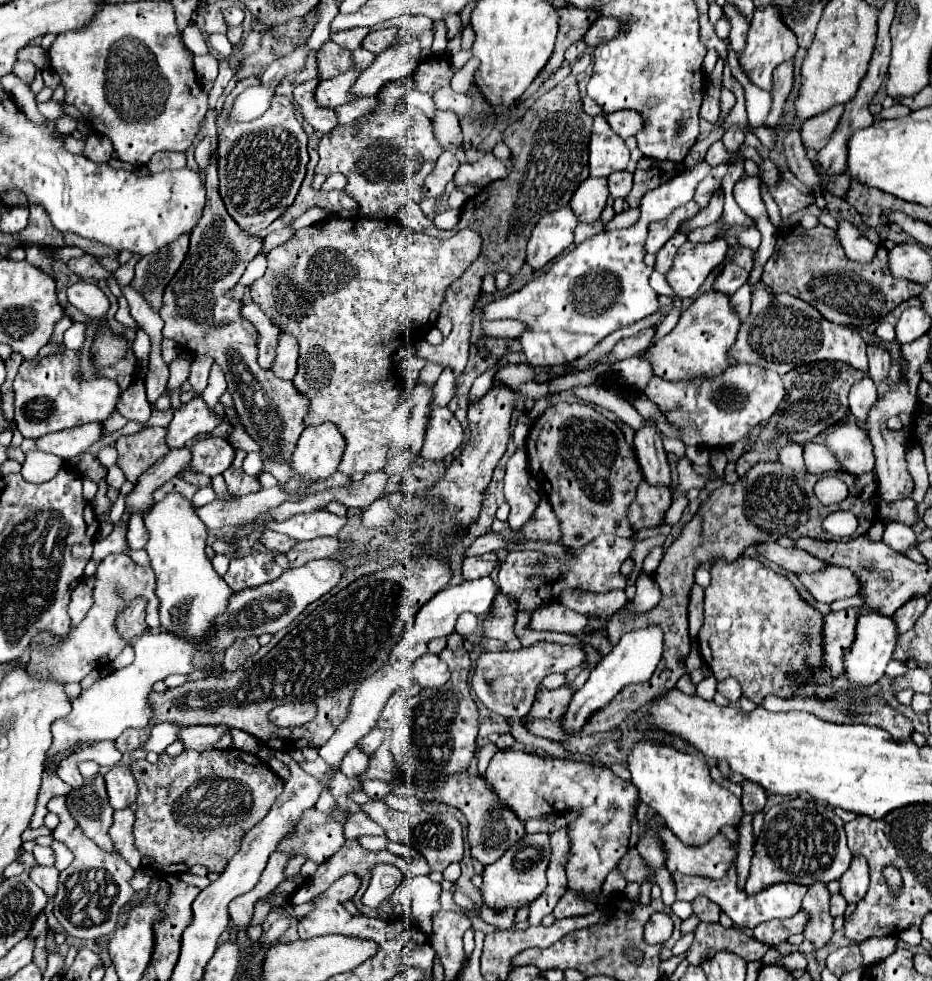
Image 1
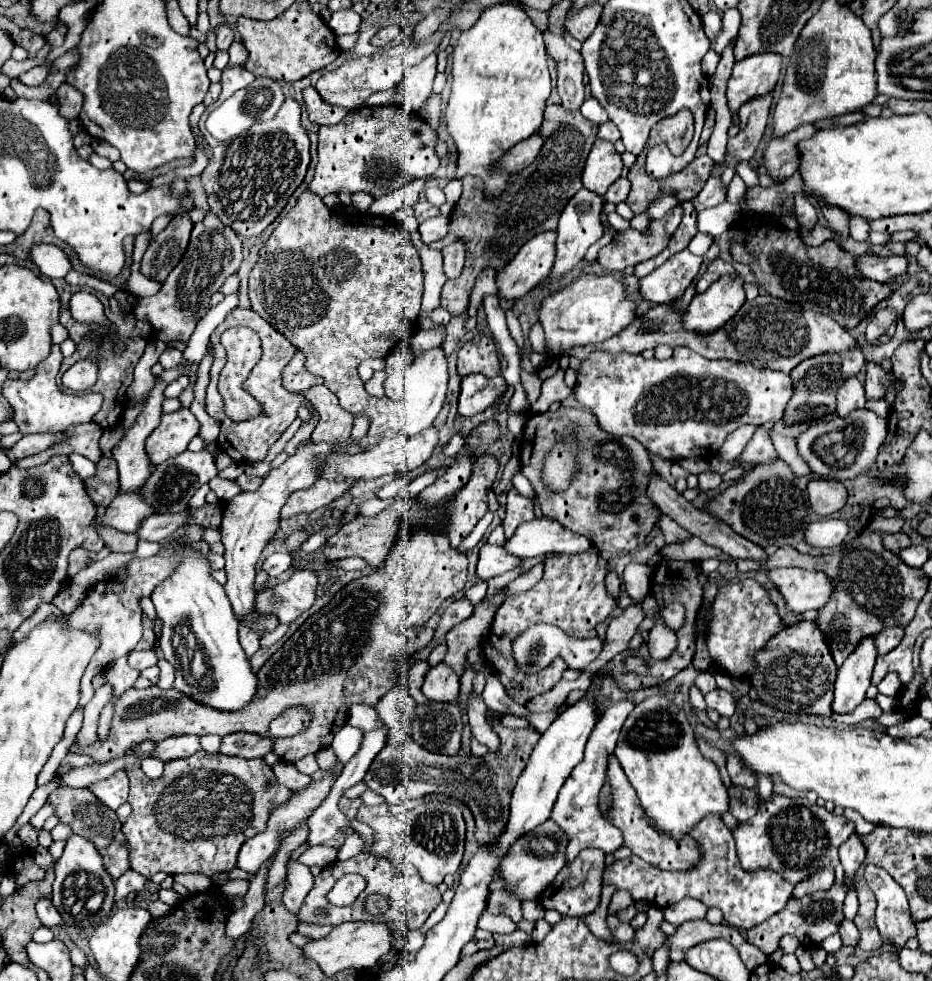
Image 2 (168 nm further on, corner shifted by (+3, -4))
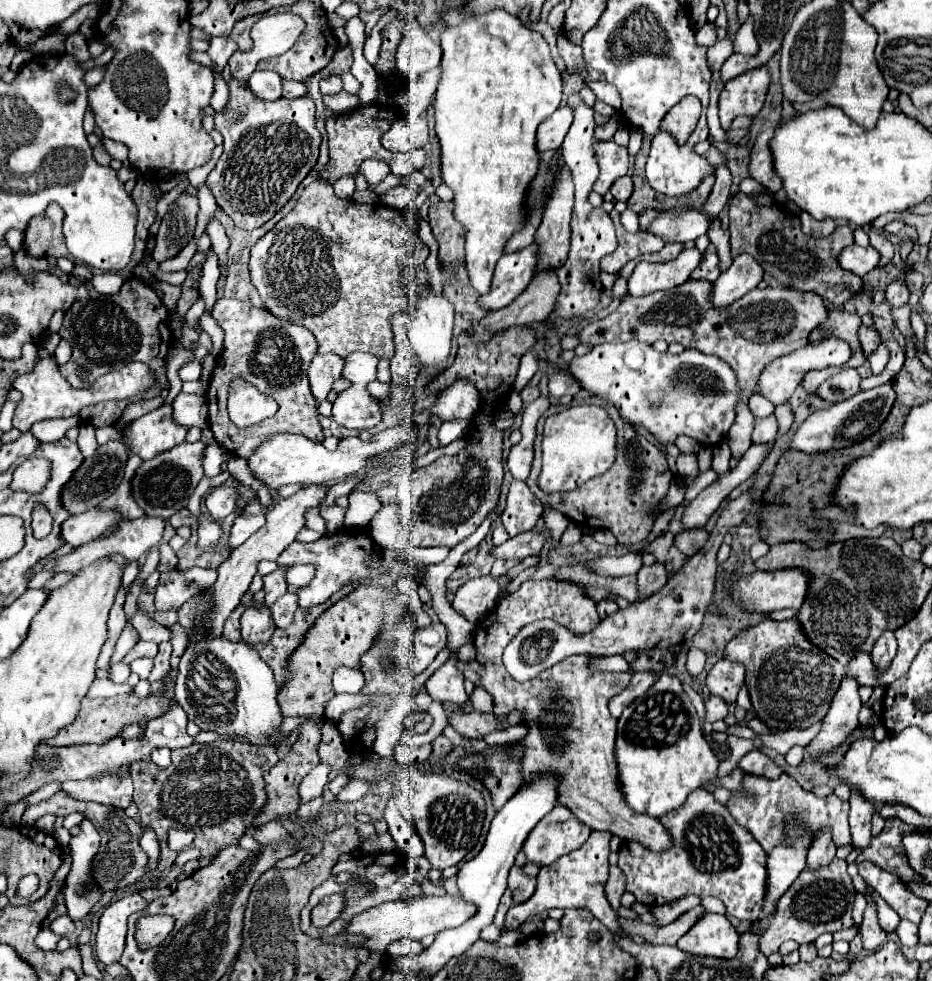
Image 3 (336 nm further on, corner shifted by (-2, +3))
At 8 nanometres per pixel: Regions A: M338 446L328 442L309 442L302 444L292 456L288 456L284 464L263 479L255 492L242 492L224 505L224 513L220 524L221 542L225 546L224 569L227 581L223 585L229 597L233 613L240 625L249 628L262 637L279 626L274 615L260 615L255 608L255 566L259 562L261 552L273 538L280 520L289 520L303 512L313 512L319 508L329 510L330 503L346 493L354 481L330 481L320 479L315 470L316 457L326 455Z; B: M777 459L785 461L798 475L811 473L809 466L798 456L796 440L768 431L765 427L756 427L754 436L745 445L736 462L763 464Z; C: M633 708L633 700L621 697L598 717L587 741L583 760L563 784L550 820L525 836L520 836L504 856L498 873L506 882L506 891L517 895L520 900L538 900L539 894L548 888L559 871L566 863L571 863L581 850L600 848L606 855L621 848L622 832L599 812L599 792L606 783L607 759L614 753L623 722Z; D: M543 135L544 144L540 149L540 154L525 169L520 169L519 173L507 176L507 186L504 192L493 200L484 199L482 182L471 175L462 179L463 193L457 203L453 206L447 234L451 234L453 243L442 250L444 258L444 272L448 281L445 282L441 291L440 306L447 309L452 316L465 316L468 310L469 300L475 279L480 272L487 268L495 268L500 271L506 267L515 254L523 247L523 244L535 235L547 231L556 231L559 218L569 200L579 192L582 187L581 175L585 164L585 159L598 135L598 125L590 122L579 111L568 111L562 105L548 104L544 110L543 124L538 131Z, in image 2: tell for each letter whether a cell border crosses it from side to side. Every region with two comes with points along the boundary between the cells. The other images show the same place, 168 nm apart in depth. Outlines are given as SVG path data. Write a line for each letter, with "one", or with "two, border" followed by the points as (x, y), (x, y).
A: two, border (319, 479), (307, 487), (295, 490), (286, 499), (279, 512), (280, 519)
B: two, border (768, 431), (768, 436), (778, 458)
C: two, border (550, 819), (567, 835), (565, 849), (565, 859), (567, 862)
D: two, border (453, 243), (460, 240), (465, 248), (465, 255), (460, 273), (448, 279)

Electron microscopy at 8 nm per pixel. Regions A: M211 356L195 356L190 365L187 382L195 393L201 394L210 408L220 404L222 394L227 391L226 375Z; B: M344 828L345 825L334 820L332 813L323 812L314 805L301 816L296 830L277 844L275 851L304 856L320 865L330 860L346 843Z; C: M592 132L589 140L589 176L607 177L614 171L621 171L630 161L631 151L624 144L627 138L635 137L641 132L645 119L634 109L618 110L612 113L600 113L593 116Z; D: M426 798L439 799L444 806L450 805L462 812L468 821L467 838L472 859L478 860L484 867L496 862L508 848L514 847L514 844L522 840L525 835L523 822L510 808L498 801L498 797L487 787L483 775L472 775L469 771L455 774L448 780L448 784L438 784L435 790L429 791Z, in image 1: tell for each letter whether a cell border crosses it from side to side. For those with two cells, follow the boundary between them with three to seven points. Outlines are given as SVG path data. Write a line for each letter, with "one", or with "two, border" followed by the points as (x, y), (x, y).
A: two, border (214, 362), (210, 366), (209, 378), (201, 393)
B: one
C: two, border (607, 113), (605, 116), (606, 122), (624, 139)
D: one

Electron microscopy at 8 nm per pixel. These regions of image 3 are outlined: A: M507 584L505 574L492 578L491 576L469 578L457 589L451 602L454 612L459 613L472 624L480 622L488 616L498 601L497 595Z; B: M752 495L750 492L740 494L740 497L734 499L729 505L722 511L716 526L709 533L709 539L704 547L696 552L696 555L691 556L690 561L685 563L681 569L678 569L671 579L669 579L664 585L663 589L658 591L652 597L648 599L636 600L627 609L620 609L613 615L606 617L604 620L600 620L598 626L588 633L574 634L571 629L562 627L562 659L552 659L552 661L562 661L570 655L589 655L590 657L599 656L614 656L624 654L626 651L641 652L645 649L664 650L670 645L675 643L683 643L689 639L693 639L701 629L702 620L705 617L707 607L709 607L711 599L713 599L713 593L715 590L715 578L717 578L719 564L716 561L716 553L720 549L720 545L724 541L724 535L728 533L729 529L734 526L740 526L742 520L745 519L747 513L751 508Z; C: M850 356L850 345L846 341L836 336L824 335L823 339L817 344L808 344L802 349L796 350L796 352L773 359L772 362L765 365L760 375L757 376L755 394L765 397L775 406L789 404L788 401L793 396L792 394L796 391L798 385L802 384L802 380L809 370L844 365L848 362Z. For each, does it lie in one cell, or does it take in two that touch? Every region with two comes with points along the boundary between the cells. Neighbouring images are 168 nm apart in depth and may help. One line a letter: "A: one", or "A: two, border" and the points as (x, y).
A: one
B: one
C: one

